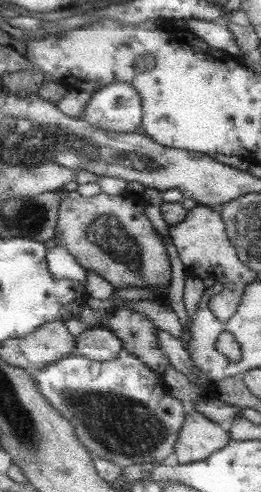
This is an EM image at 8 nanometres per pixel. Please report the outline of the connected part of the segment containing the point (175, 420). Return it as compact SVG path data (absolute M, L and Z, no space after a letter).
M123 349L118 358L109 361L93 361L71 354L42 370L29 370L29 374L37 382L41 394L74 426L79 440L91 450L93 456L110 460L124 469L131 464L164 461L174 452L188 410L181 401L168 394L162 374L155 373L134 353Z

